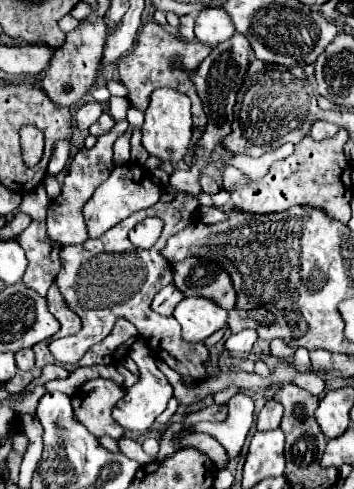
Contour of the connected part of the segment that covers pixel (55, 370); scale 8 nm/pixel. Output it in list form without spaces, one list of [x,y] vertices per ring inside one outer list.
[[[50,364],[50,366],[44,366],[42,368],[42,374],[33,380],[25,389],[26,392],[33,390],[37,385],[46,384],[48,380],[54,380],[54,378],[66,378],[68,376],[68,370],[64,370],[62,366],[58,364]]]

